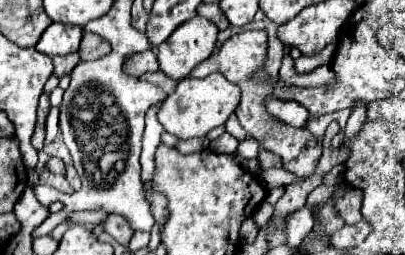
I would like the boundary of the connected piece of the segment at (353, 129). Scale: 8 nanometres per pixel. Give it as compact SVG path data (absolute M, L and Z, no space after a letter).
M365 105L353 109L353 113L351 113L349 121L347 121L347 127L345 127L345 137L349 137L349 135L353 137L355 133L359 133L365 119L367 119L367 107Z

